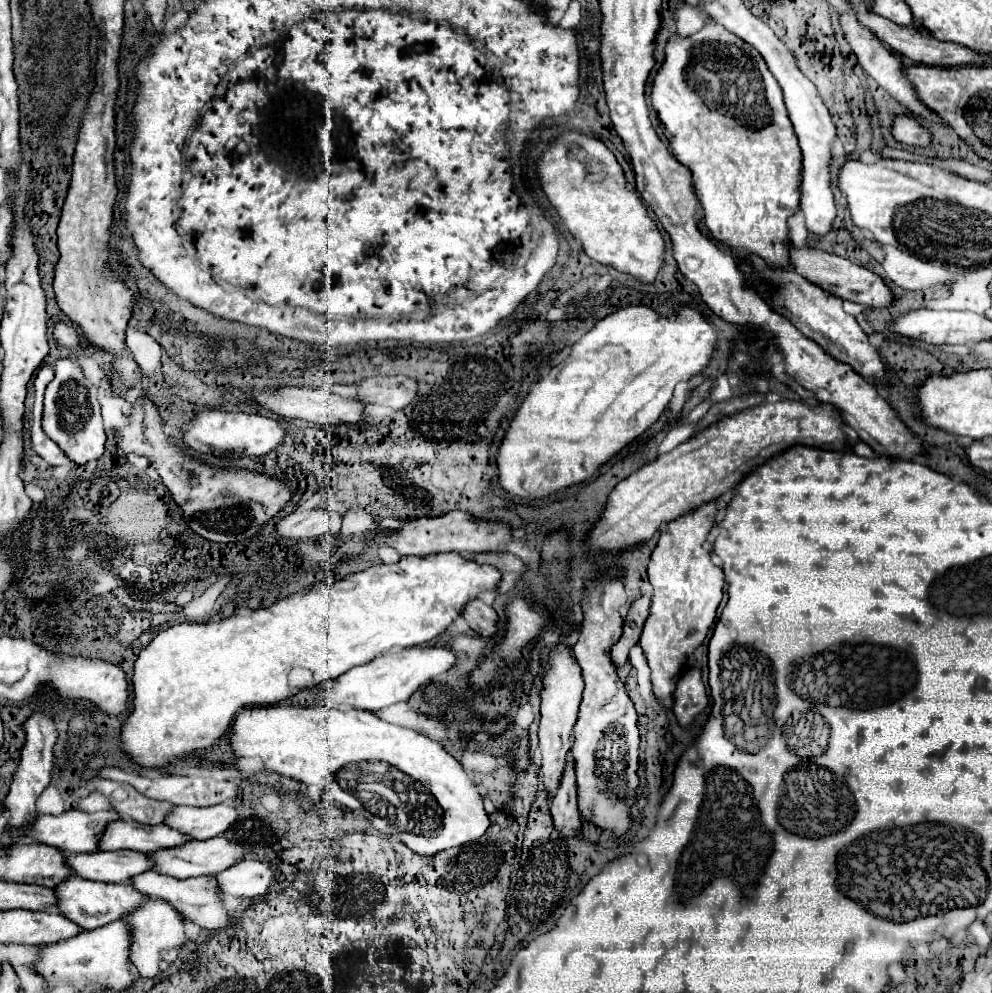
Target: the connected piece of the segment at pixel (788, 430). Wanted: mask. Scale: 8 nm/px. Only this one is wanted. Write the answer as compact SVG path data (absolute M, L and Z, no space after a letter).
M785 400L723 418L617 484L601 520L589 532L589 542L595 548L609 552L645 542L659 530L661 522L669 522L671 518L719 498L735 488L749 472L759 468L759 464L765 464L769 458L797 444L821 450L841 450L841 446L847 444L847 438L839 412L829 408L829 404L807 406L803 402Z

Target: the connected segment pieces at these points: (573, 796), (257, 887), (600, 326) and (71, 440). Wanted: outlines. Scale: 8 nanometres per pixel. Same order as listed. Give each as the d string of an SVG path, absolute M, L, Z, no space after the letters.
M573 758L567 760L559 788L551 800L551 816L559 832L563 834L581 832L581 814L577 808L577 784L575 784L575 760Z
M243 858L227 870L213 876L217 880L221 894L231 894L239 898L257 898L267 892L273 882L271 866L259 860Z
M627 306L627 308L621 308L613 314L609 314L607 318L603 318L601 322L595 324L593 330L589 330L577 344L573 344L573 354L569 358L565 358L563 362L559 362L557 366L553 366L547 376L543 376L537 384L533 384L533 388L529 390L527 398L523 400L521 408L517 410L505 438L503 438L503 444L499 448L499 458L497 458L497 468L499 468L499 482L501 486L515 494L515 496L521 496L521 498L543 498L543 496L549 496L553 492L559 492L559 490L565 490L573 484L579 484L583 480L587 480L601 464L609 462L625 444L633 442L635 438L639 438L653 422L657 422L657 418L661 416L661 412L667 408L671 396L673 396L673 388L677 386L677 382L681 380L689 380L691 376L697 376L711 360L713 352L715 352L715 330L713 326L709 326L709 322L695 310L691 308L681 308L677 310L677 318L671 322L667 316L647 308L647 306Z
M59 358L55 362L55 380L45 390L45 410L43 410L43 430L51 440L63 446L63 452L75 464L87 464L99 460L105 446L105 430L101 422L101 410L97 402L97 386L93 386L83 368L71 358Z

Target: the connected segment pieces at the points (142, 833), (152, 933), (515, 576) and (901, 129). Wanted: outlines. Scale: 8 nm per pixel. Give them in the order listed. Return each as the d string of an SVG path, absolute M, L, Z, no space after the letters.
M121 818L107 824L99 836L99 850L137 850L149 854L159 848L175 848L187 840L187 836L167 828L165 824L147 826Z
M147 900L135 912L123 916L123 920L127 922L131 932L129 960L139 970L141 976L143 976L143 962L157 962L157 958L161 958L161 950L181 948L187 942L183 934L183 918L169 904L163 904L163 900Z
M493 552L493 554L473 554L471 556L475 562L487 562L493 564L495 568L501 570L503 580L497 588L497 594L507 594L515 590L515 584L521 580L521 576L527 572L527 564L513 556L513 554L503 554L503 552Z
M899 116L895 120L895 124L893 124L893 136L899 142L915 144L915 146L925 146L931 140L929 132L925 128L921 128L915 118L909 118L909 116Z

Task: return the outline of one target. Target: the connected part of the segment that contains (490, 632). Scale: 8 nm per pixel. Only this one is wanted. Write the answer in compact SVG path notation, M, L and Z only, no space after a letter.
M471 600L465 610L463 610L463 618L471 624L471 628L481 636L481 638L493 638L497 634L497 622L499 616L497 612L487 606L483 600Z

